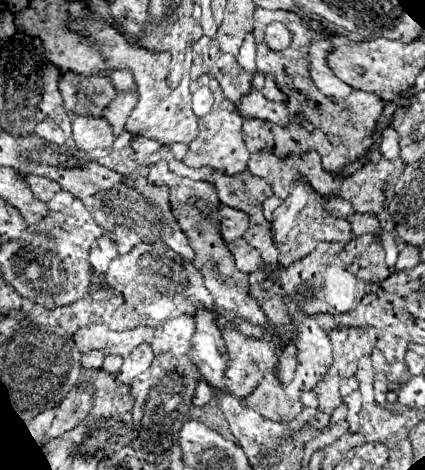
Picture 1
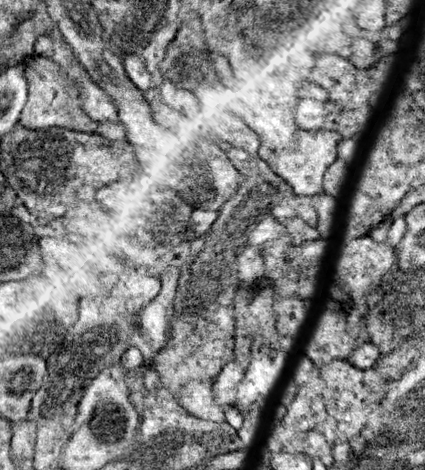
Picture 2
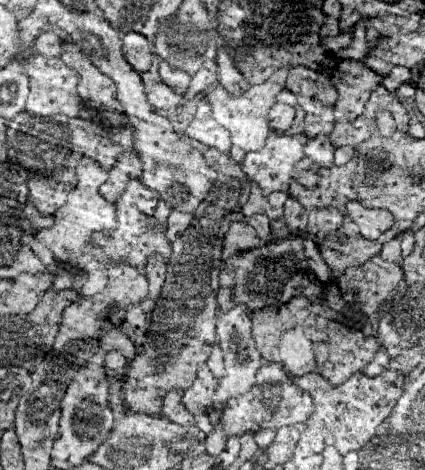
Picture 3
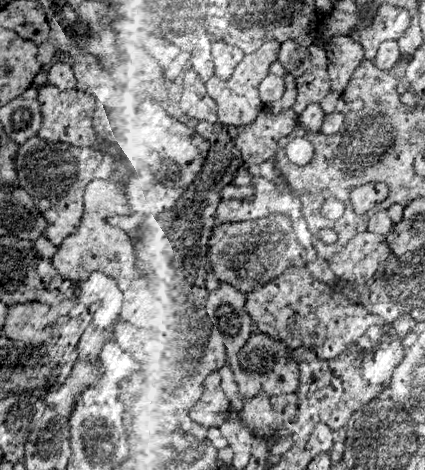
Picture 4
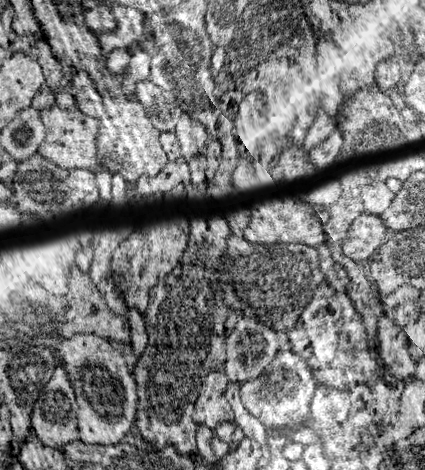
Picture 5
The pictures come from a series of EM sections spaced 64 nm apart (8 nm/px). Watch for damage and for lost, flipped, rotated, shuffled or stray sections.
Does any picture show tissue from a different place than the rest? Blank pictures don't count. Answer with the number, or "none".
none

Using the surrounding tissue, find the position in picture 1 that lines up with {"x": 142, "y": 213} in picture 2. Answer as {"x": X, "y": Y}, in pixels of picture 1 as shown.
{"x": 137, "y": 273}

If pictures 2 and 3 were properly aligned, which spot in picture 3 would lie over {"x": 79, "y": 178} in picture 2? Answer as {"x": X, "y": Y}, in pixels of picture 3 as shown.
{"x": 82, "y": 164}

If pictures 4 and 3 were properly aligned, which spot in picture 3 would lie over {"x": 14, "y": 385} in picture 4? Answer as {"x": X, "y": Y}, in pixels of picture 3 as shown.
{"x": 3, "y": 357}

